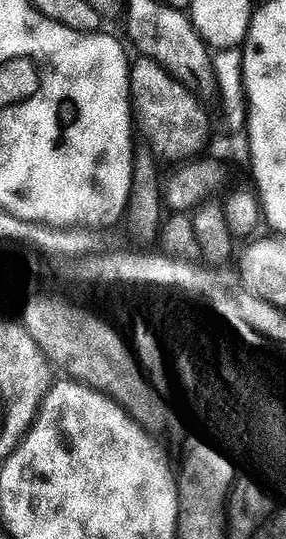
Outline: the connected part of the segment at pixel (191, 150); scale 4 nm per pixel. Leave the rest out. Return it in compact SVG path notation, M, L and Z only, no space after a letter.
M142 56L136 57L130 63L131 67L131 104L134 117L137 119L137 126L143 129L145 137L151 141L150 149L154 151L160 159L183 158L179 160L191 160L196 157L199 149L201 151L208 145L212 137L211 122L207 119L207 114L203 111L203 106L198 102L200 99L192 92L191 88L173 77L160 62L154 62L151 58Z

